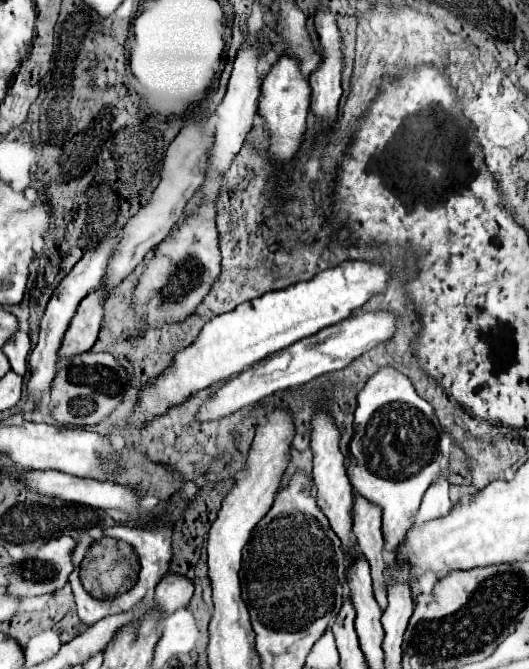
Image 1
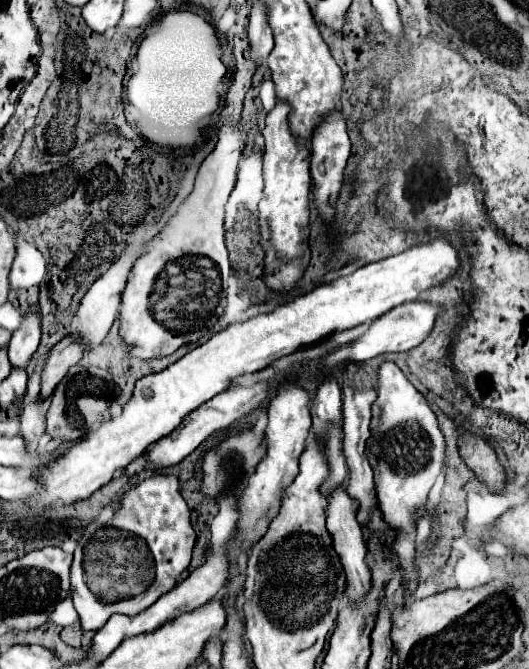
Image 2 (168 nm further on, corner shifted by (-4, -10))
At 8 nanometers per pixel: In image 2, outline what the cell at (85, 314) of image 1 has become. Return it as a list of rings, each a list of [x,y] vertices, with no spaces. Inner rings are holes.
[[[66,336],[62,338],[54,350],[50,352],[48,360],[46,360],[46,368],[44,368],[44,376],[42,376],[42,396],[50,396],[56,388],[56,384],[68,374],[70,366],[78,364],[84,356],[88,348],[84,346],[84,342],[80,342],[78,336]]]

